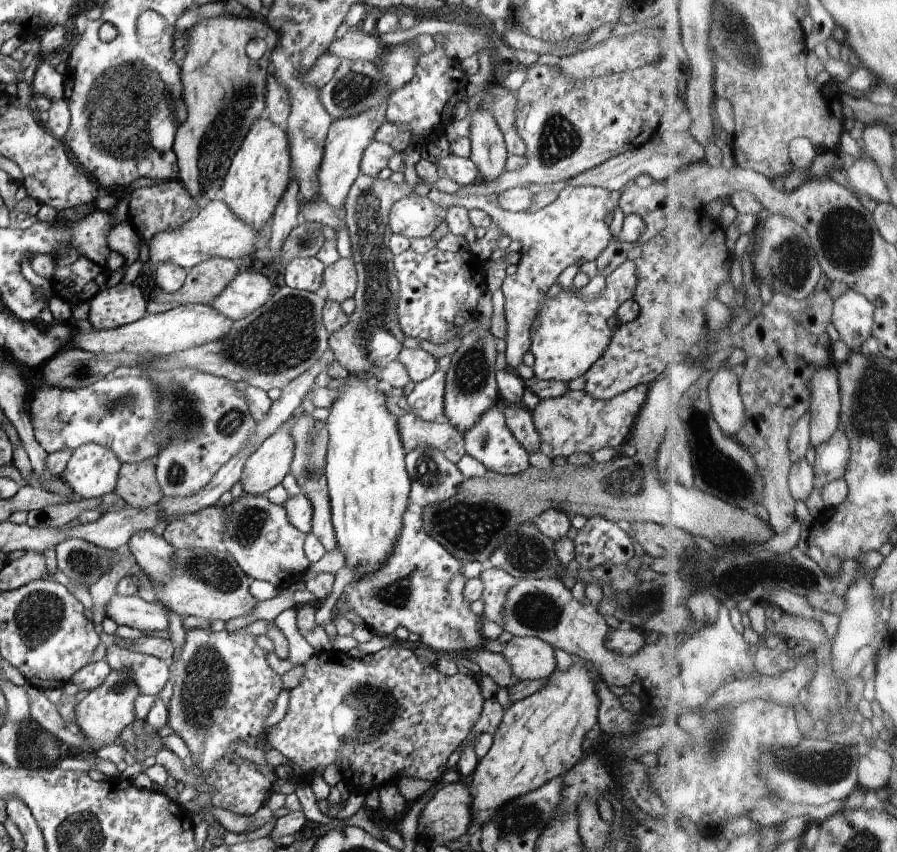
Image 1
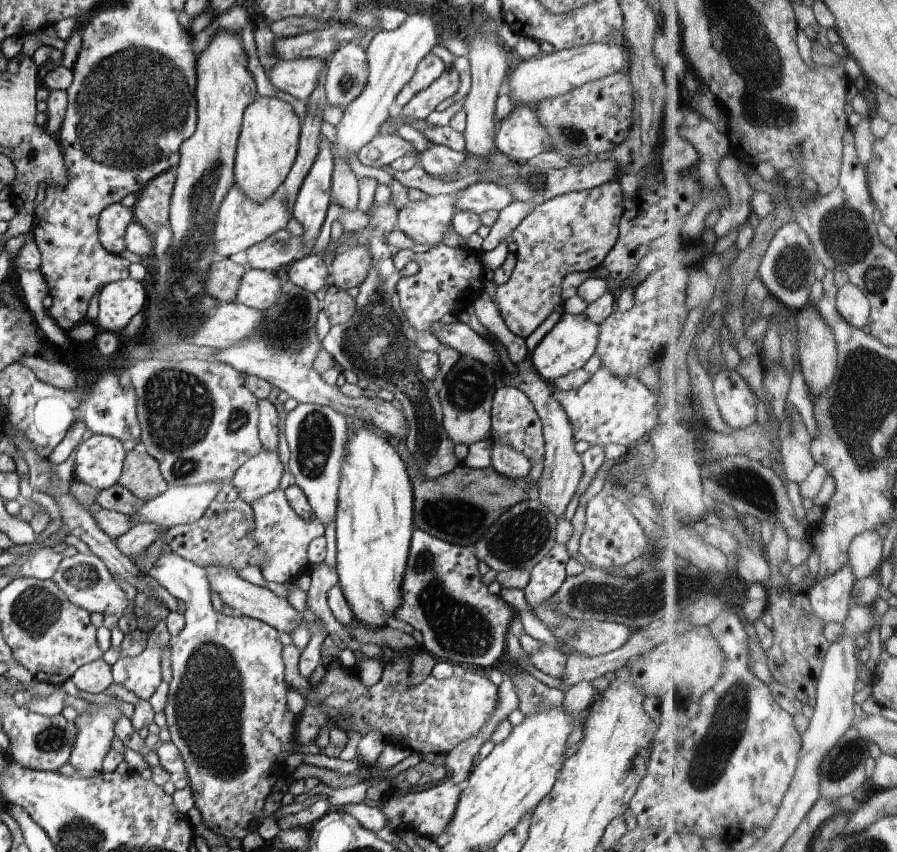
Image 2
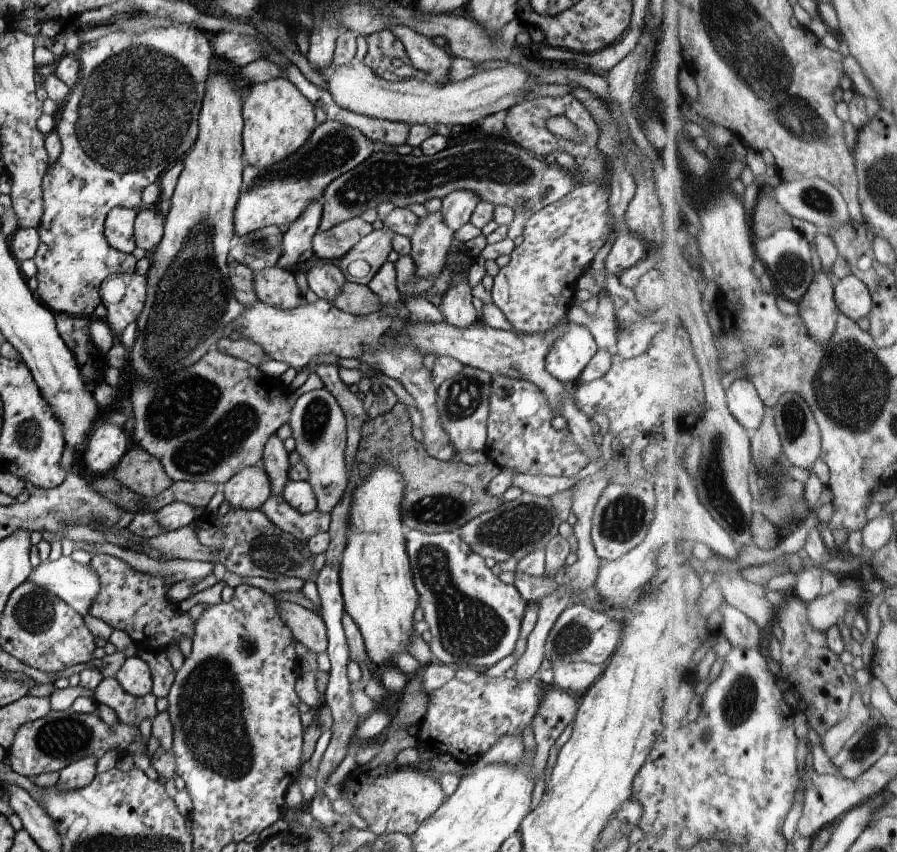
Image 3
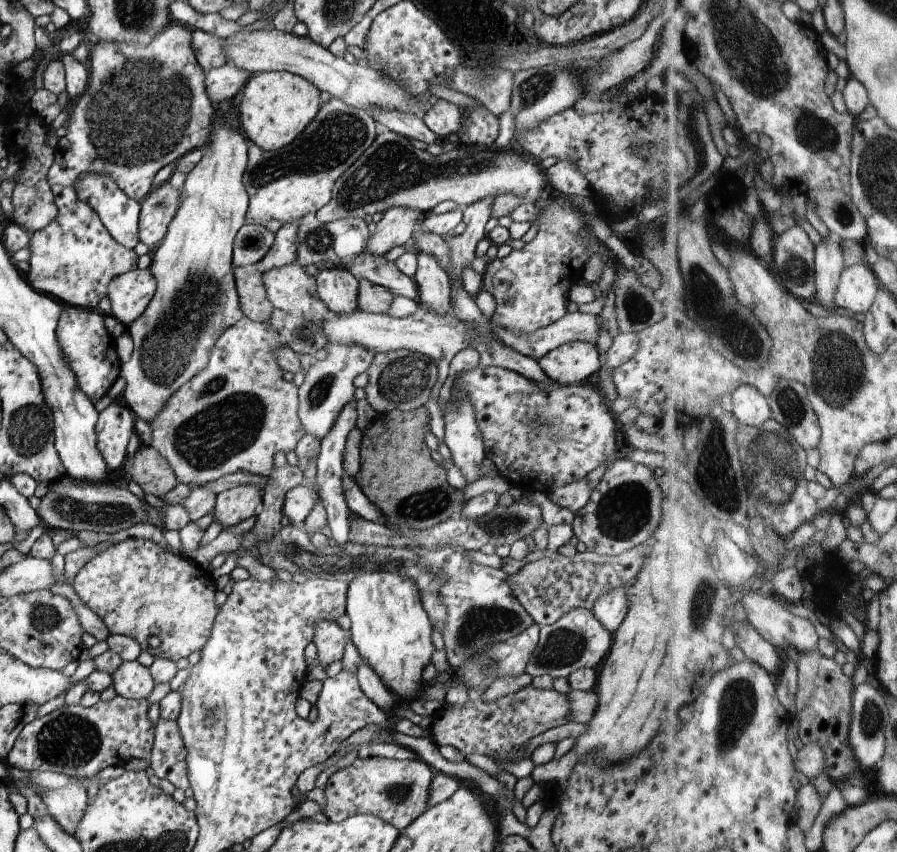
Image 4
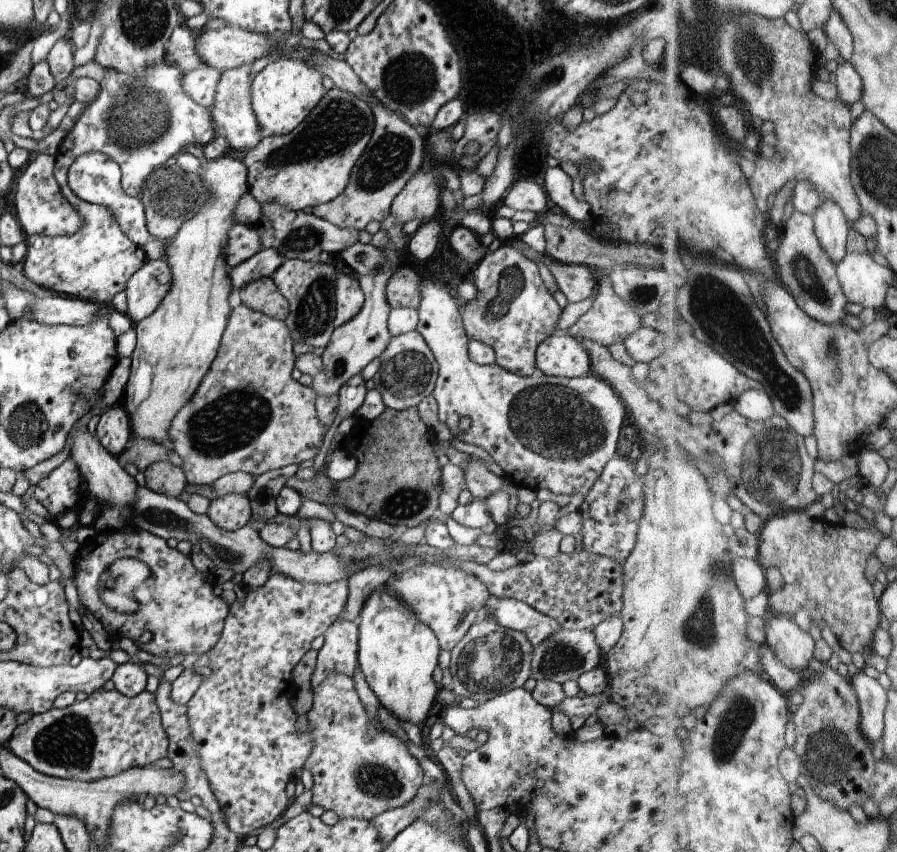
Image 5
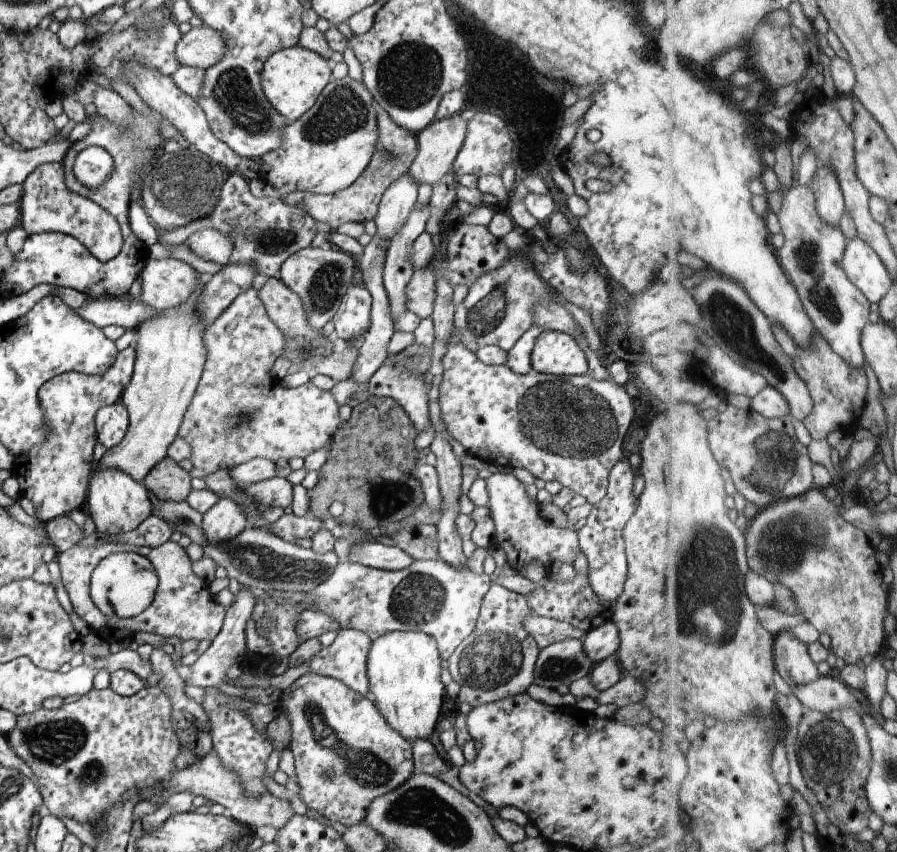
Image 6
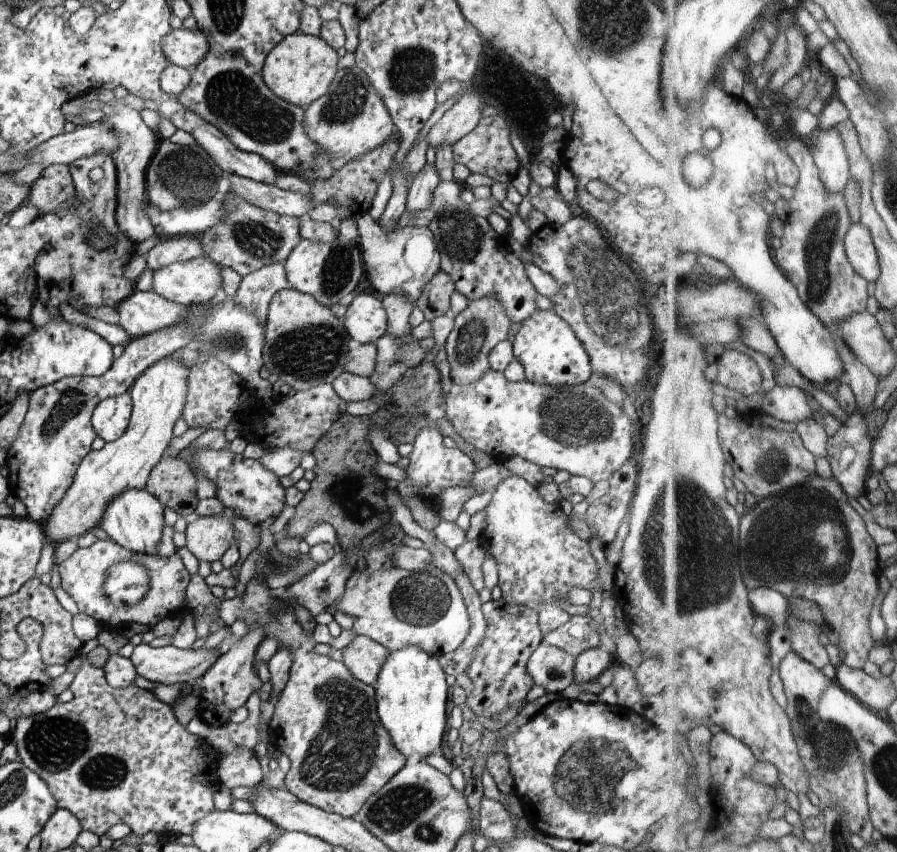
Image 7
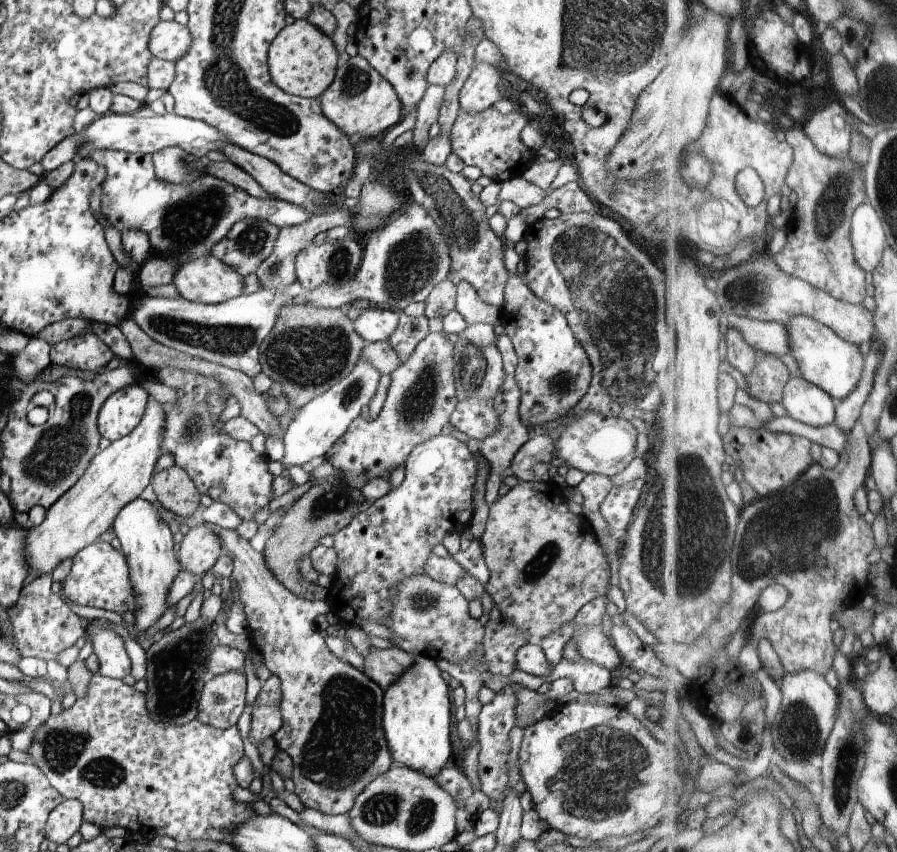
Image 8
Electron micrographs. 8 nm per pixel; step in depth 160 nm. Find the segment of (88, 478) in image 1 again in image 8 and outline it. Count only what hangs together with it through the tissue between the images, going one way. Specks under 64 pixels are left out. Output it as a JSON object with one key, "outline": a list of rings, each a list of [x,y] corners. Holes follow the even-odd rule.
{"outline":[[[136,382],[111,394],[99,408],[98,430],[101,436],[115,441],[130,434],[140,424],[149,394]]]}

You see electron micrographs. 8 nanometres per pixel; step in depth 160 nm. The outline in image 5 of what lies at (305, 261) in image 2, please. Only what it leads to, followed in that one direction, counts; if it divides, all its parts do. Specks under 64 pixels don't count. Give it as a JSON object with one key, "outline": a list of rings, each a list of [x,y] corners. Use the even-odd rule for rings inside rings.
{"outline":[[[339,274],[336,279],[335,326],[342,326],[352,320],[360,312],[364,301],[358,277],[354,274]]]}

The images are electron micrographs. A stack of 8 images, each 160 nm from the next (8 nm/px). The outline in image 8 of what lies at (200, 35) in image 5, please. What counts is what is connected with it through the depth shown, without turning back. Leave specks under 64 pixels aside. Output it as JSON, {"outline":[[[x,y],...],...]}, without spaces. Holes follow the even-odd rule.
{"outline":[[[158,21],[150,31],[148,48],[153,57],[175,63],[188,49],[191,32],[177,21]]]}

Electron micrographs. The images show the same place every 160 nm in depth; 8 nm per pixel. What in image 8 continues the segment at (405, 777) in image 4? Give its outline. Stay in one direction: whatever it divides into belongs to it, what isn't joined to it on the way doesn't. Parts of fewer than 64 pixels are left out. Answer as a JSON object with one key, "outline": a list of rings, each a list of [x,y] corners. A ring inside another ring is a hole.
{"outline":[[[203,521],[198,524],[205,524],[214,531],[221,540],[223,553],[232,557],[234,568],[231,577],[237,580],[241,592],[240,602],[247,620],[248,638],[252,647],[261,653],[271,674],[280,679],[283,721],[273,738],[279,750],[286,751],[293,760],[291,779],[295,784],[294,793],[305,808],[327,815],[347,814],[360,791],[377,776],[387,773],[393,761],[382,728],[382,687],[350,663],[338,659],[328,649],[325,638],[320,635],[314,622],[318,614],[330,612],[324,599],[309,601],[282,586],[268,570],[262,551],[254,549],[250,541],[238,534],[236,529]]]}

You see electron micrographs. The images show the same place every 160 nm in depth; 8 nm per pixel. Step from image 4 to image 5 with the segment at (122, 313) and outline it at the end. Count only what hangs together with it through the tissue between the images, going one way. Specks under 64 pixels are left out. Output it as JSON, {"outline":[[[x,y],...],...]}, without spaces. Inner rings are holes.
{"outline":[[[165,257],[145,263],[128,279],[125,292],[126,314],[134,324],[151,315],[160,306],[173,285],[171,264]]]}

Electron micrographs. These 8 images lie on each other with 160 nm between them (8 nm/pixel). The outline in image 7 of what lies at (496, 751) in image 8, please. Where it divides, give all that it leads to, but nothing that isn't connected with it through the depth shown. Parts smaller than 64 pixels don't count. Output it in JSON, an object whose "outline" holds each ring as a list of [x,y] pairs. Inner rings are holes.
{"outline":[[[501,598],[482,604],[482,610],[487,622],[487,633],[468,672],[475,690],[467,696],[467,704],[478,716],[493,719],[516,702],[525,700],[526,694],[535,684],[526,666],[542,639],[538,614],[529,606],[516,605]]]}

